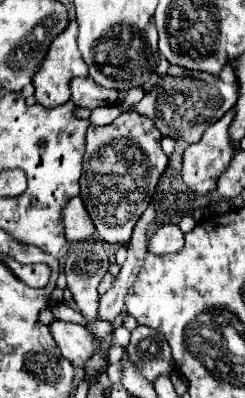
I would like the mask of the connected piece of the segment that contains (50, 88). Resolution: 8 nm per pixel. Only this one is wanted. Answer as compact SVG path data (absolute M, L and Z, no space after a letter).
M72 20L72 24L68 26L68 32L56 36L56 40L52 40L52 46L48 48L48 54L44 58L44 62L40 64L38 72L32 78L32 84L36 88L36 104L44 106L44 108L56 108L62 106L70 100L70 80L76 76L88 76L88 68L78 52L76 46L76 22Z

